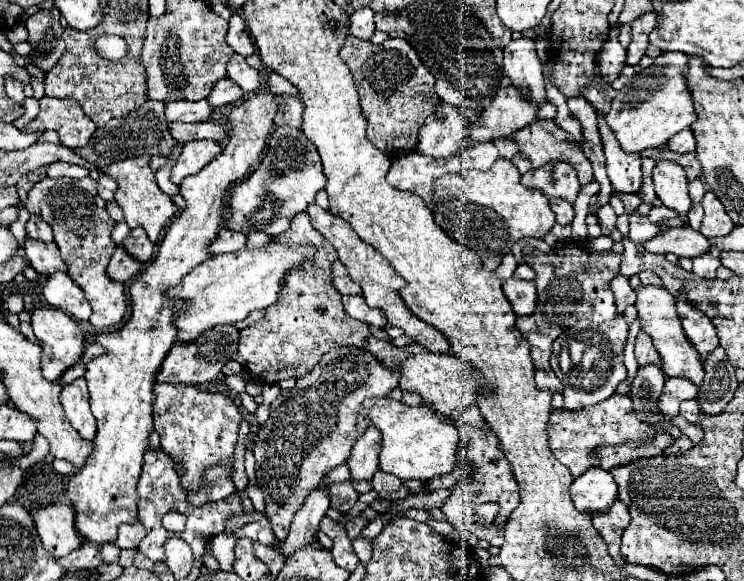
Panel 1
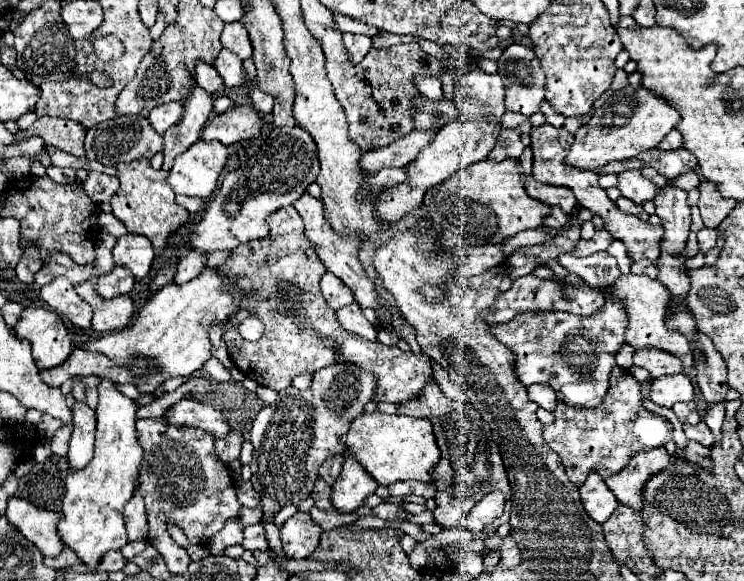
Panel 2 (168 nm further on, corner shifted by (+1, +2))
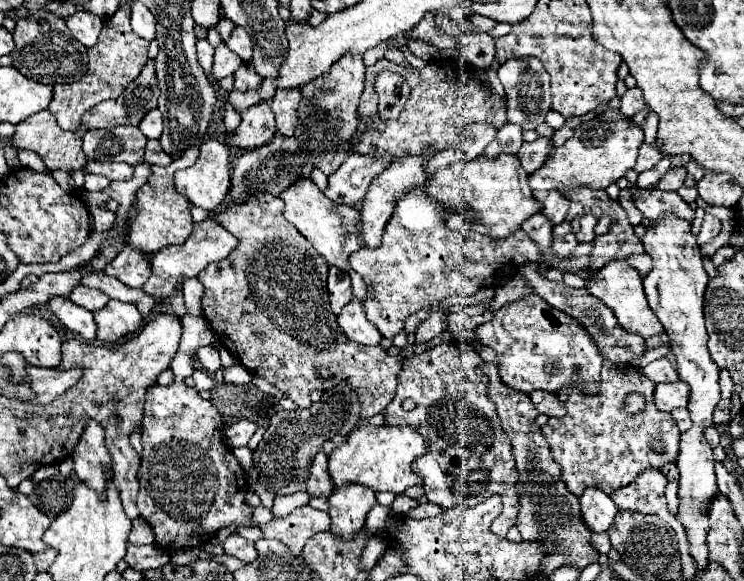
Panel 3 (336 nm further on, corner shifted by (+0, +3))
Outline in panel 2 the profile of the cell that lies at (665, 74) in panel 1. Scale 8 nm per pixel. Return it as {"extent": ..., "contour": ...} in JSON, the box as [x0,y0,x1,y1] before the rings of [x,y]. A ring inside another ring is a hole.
{"extent":[566,84,682,170],"contour":[[[630,84],[622,90],[616,90],[602,108],[594,110],[588,124],[584,124],[574,134],[574,144],[566,162],[576,168],[596,170],[612,160],[628,160],[634,158],[640,150],[648,150],[660,144],[660,140],[676,128],[682,120],[682,114],[662,96],[650,92],[642,84],[632,88]]]}

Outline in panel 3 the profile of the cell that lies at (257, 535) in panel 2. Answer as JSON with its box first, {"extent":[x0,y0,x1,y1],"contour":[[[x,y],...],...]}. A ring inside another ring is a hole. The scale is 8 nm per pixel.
{"extent":[225,535,257,563],"contour":[[[229,535],[225,539],[225,553],[235,559],[241,559],[245,563],[251,563],[257,559],[257,549],[255,549],[253,541],[247,541],[239,535]]]}

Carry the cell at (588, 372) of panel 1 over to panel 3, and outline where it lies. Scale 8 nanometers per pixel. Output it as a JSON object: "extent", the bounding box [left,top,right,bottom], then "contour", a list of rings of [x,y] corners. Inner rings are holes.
{"extent":[477,297,601,393],"contour":[[[527,297],[517,303],[503,305],[495,311],[493,321],[477,327],[479,343],[491,347],[501,365],[499,377],[511,389],[533,393],[535,389],[557,391],[565,385],[585,385],[589,393],[597,389],[597,377],[601,373],[601,355],[593,339],[573,321],[569,315],[553,309],[541,297]]]}

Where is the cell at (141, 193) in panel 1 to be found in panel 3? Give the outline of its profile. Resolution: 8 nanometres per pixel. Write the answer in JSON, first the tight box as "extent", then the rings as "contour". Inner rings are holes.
{"extent":[127,161,193,253],"contour":[[[173,161],[167,167],[153,165],[151,167],[153,173],[151,173],[149,181],[137,191],[137,199],[135,199],[137,215],[131,219],[131,227],[129,227],[129,235],[127,235],[127,243],[131,249],[141,249],[143,253],[155,253],[163,247],[185,243],[185,239],[193,231],[189,199],[185,195],[179,195],[173,185],[173,175],[177,169],[181,169],[181,165],[177,165],[177,161]]]}

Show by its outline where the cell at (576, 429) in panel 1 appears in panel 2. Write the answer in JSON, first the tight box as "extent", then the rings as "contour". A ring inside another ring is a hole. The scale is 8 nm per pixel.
{"extent":[544,366,672,486],"contour":[[[618,366],[610,374],[610,388],[600,406],[572,408],[564,406],[564,402],[558,402],[554,416],[554,424],[544,426],[544,440],[548,448],[562,458],[570,482],[576,486],[584,482],[588,470],[596,470],[602,478],[608,478],[616,470],[622,470],[632,454],[664,446],[672,440],[670,422],[642,406],[640,382],[628,370]]]}

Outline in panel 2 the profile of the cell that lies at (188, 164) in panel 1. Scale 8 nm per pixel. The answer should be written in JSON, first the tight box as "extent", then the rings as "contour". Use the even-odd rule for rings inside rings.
{"extent":[168,140,228,198],"contour":[[[198,140],[174,160],[168,184],[176,194],[210,198],[218,188],[218,176],[226,164],[228,150],[212,140]]]}

